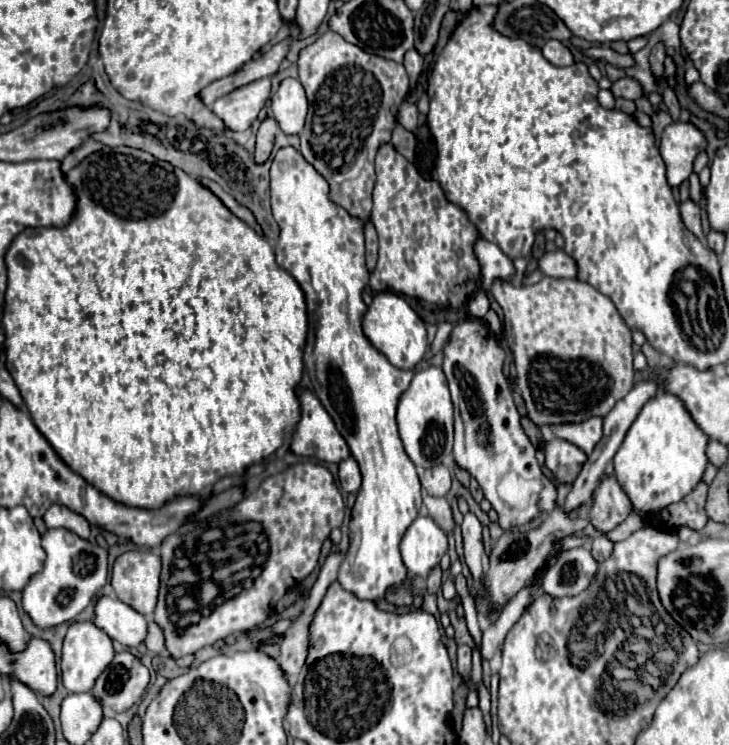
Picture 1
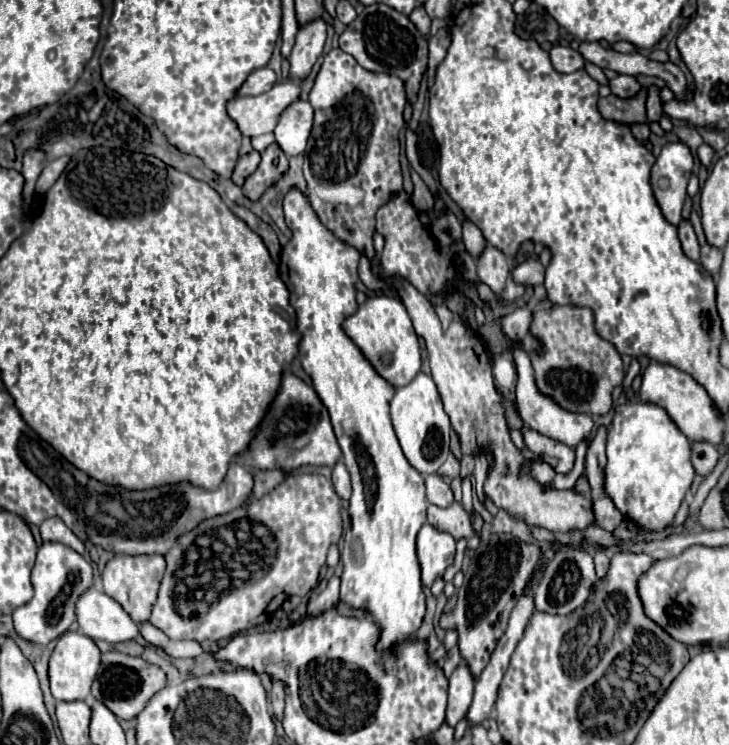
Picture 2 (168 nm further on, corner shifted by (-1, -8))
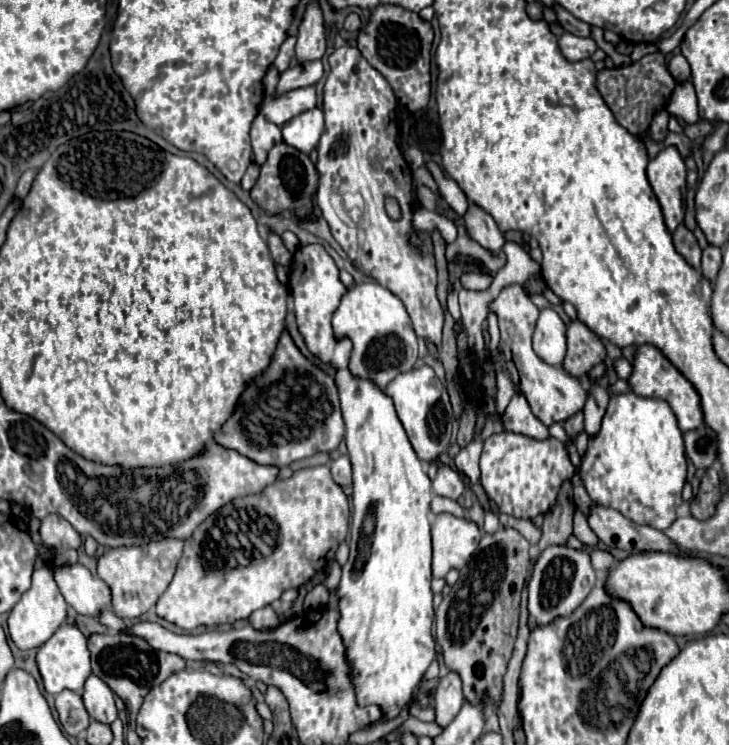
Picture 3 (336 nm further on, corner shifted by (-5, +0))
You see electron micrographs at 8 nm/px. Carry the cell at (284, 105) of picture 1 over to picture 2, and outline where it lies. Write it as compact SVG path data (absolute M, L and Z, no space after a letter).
M296 100L282 112L274 128L276 142L286 156L302 154L312 130L312 106L306 100Z

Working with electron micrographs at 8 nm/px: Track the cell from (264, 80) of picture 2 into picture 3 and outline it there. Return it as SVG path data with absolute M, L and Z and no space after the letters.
M270 66L270 70L268 70L268 74L264 76L264 92L270 96L274 90L276 90L276 84L278 84L278 70L274 68L274 66Z

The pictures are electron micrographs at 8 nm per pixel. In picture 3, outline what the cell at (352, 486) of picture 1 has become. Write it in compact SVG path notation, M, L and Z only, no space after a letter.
M340 456L330 464L332 470L332 478L338 486L350 486L350 458L348 456Z

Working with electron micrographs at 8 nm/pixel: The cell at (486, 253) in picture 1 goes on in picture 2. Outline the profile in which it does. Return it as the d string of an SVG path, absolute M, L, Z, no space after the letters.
M462 222L462 242L464 242L464 248L470 256L478 258L484 250L486 250L486 240L480 232L478 226L474 226L472 222Z

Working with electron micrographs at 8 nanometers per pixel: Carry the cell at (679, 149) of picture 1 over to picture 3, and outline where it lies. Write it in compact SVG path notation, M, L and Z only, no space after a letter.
M674 146L664 148L654 160L650 160L646 176L654 196L662 206L668 232L674 232L684 218L682 194L686 190L686 166L678 150Z

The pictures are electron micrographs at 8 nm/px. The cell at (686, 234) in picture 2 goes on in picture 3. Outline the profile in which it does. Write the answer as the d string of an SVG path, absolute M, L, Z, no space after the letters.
M680 224L680 226L672 232L672 242L674 242L676 252L678 252L696 272L700 272L700 254L702 254L702 252L700 252L700 246L698 246L694 234L692 234L684 224Z

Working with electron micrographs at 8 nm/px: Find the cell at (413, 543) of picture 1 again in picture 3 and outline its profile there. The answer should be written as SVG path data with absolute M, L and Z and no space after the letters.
M438 514L432 524L432 576L444 578L452 568L460 570L474 554L482 530L468 518Z

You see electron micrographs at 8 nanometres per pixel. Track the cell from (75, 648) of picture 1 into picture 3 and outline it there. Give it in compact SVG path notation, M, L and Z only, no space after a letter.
M72 624L60 626L58 632L54 632L54 636L38 648L36 666L40 670L44 690L48 694L58 694L64 688L74 690L74 692L82 692L82 686L84 686L86 678L90 676L90 652L86 646L86 636Z

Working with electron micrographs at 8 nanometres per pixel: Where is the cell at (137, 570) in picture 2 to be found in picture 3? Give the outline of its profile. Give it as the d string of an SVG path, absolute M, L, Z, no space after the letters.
M160 540L138 548L110 548L98 558L98 576L110 588L110 608L124 620L140 618L168 588L182 558L184 540Z

